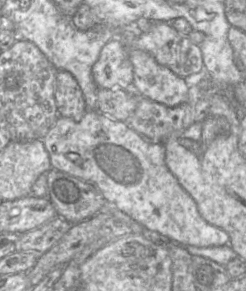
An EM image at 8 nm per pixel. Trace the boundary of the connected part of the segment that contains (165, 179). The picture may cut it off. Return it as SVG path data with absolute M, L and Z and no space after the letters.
M87 110L78 122L59 116L43 138L43 143L50 157L51 169L65 172L93 184L108 203L114 204L120 211L145 228L181 246L206 248L229 244L228 233L202 218L194 199L168 169L164 145L145 140L127 122L114 120L98 110Z

